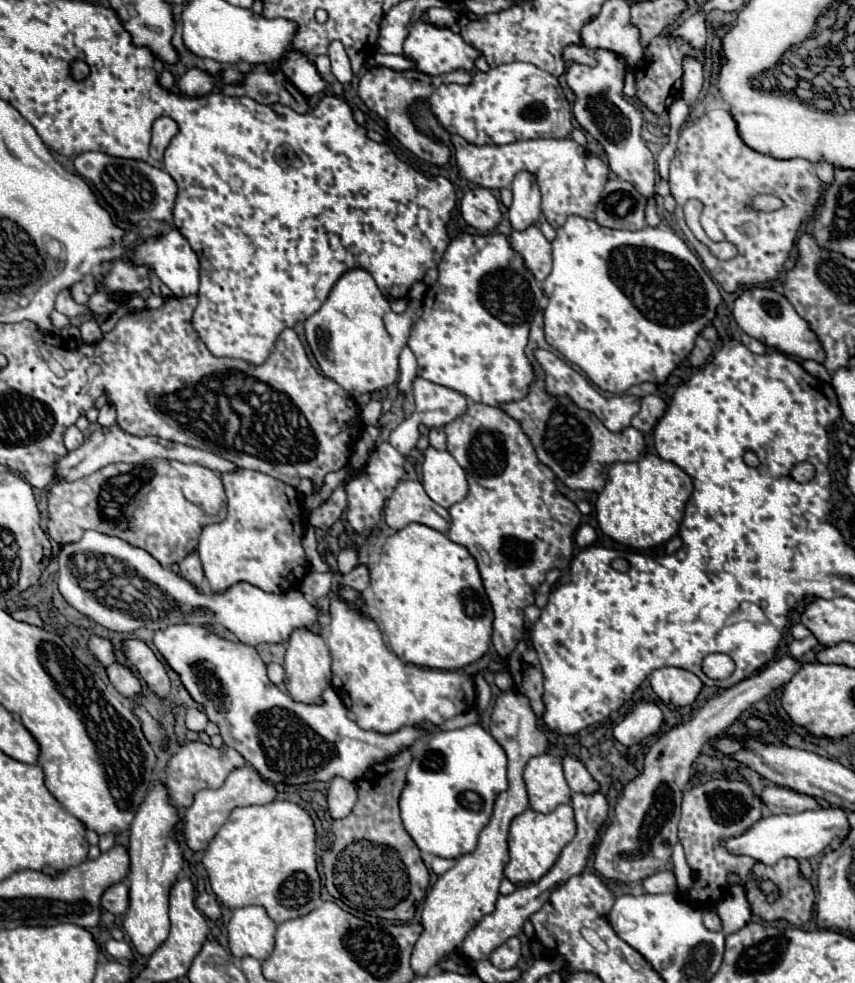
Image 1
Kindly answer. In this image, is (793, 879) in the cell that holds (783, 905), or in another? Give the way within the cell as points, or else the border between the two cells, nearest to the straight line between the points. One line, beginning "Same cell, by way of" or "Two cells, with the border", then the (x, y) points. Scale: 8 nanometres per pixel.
Same cell, by way of (785, 891)

